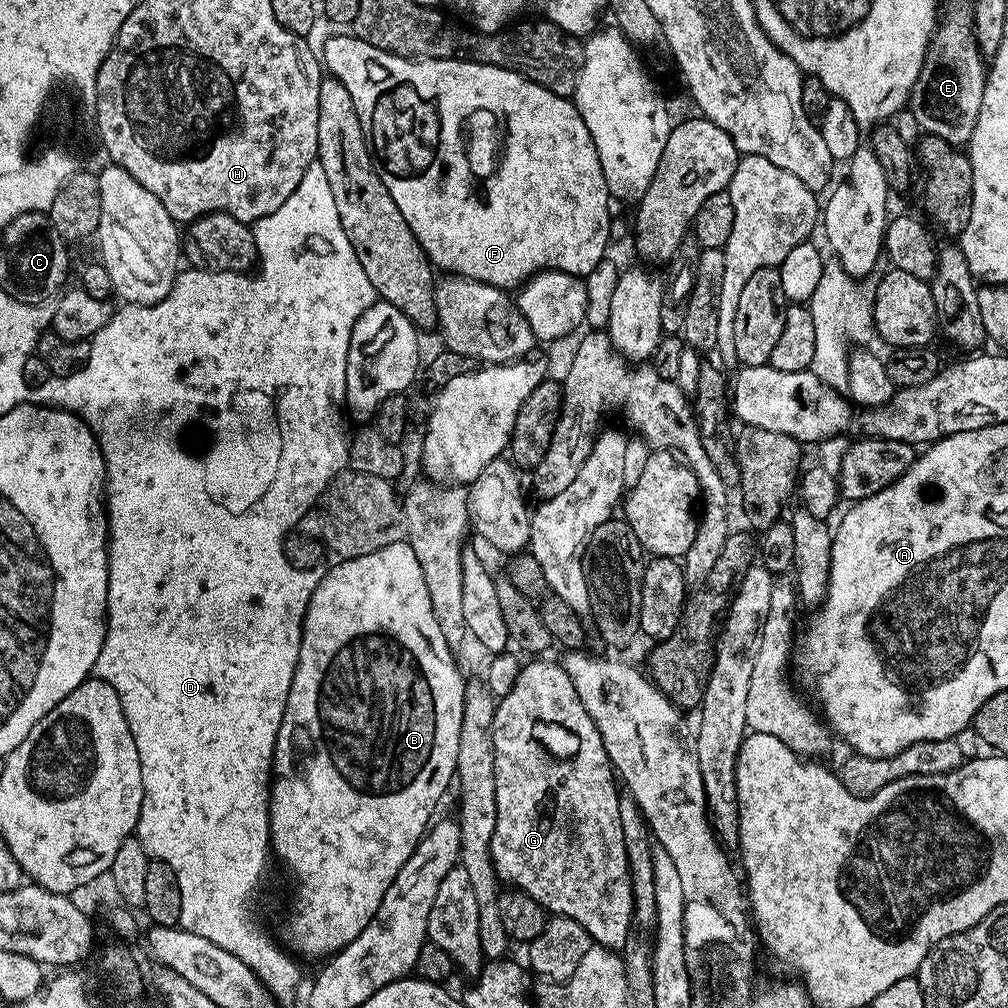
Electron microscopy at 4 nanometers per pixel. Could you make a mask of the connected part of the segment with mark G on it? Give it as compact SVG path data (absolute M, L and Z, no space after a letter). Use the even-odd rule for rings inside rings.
M532 658L532 660L523 665L517 680L514 682L513 689L508 694L498 700L496 705L496 713L494 714L494 726L492 733L494 734L494 786L496 787L496 825L494 826L494 838L492 839L492 864L496 868L497 877L501 881L504 880L505 885L511 886L513 889L530 894L530 898L534 898L539 904L544 907L544 911L552 916L565 916L574 922L578 922L578 926L582 926L582 930L586 930L586 934L590 934L590 938L601 948L610 948L613 950L623 949L624 944L632 935L632 911L634 911L634 894L632 893L632 875L628 869L628 859L626 858L626 842L622 838L622 818L620 817L620 798L621 793L616 792L616 784L618 788L618 777L613 769L608 755L606 754L606 746L602 734L598 730L598 726L590 718L590 714L586 710L586 706L582 706L582 698L578 698L578 690L574 690L574 682L570 682L570 674L566 674L563 663L552 660L544 660L548 658Z

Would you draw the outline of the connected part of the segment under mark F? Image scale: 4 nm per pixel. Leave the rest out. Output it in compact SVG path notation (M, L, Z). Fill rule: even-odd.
M351 34L332 36L325 42L322 64L334 79L346 86L354 101L354 110L358 110L358 122L362 122L368 149L372 152L372 167L378 178L382 178L382 186L390 190L394 206L402 210L406 226L410 226L414 238L418 238L422 250L437 269L445 268L448 271L445 273L465 280L477 280L495 288L516 290L537 272L555 270L588 278L599 266L608 248L608 235L612 232L612 212L608 209L610 197L602 174L602 162L598 162L598 150L594 150L594 138L590 138L590 130L586 130L582 114L578 114L575 103L569 97L554 94L541 84L498 66L475 64L469 60L407 60L404 56L378 50L370 46L370 42L357 40Z

